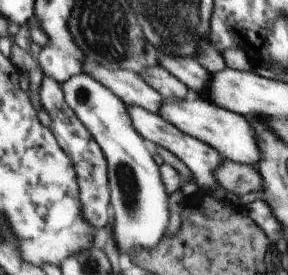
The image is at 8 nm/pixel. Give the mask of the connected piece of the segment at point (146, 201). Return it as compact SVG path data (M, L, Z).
M81 73L61 83L66 103L76 113L84 127L92 134L107 161L112 207L112 235L118 251L129 255L136 249L150 251L158 245L169 225L168 198L159 166L144 145L144 138L132 127L125 103L104 84Z

